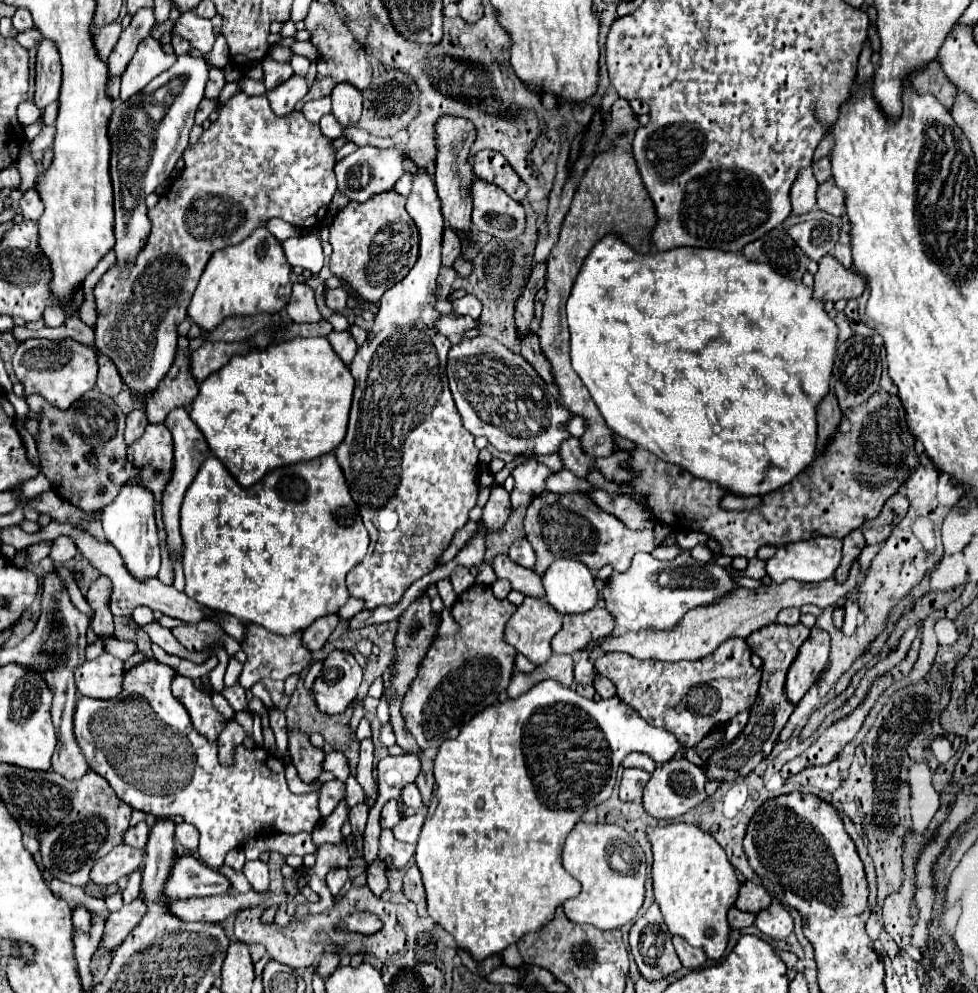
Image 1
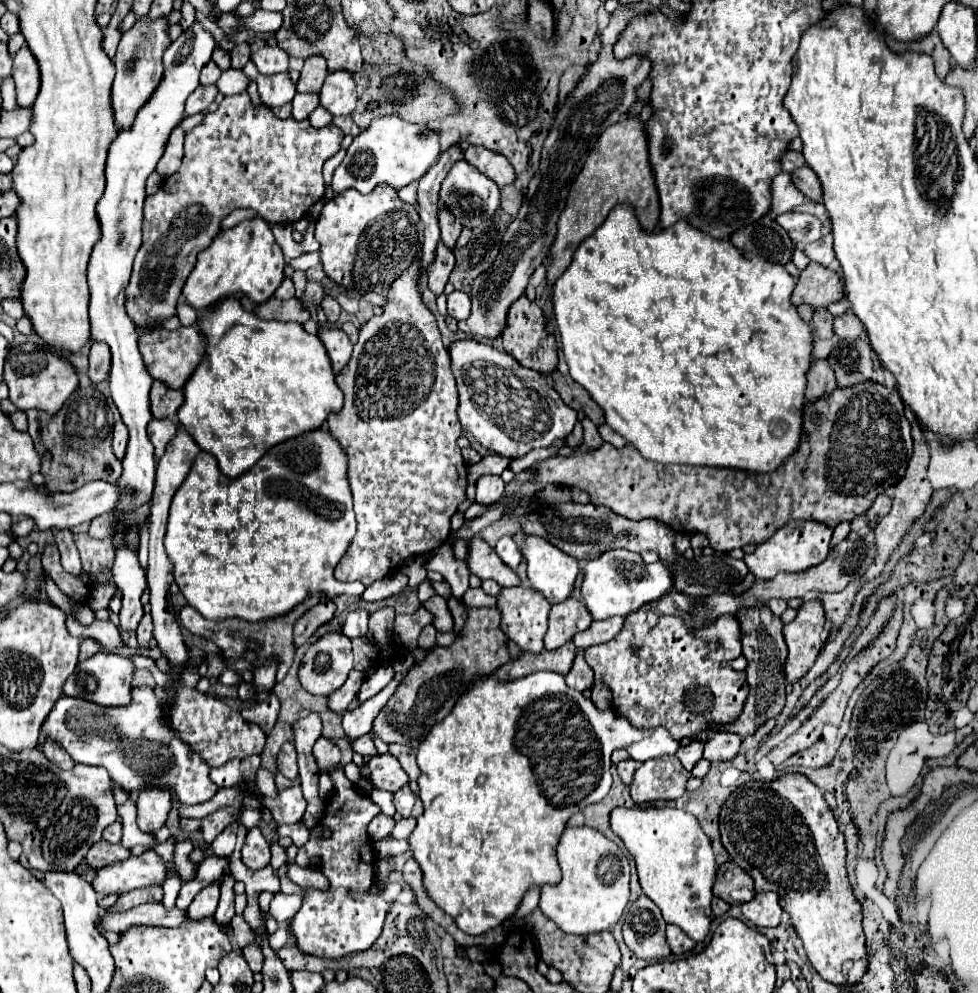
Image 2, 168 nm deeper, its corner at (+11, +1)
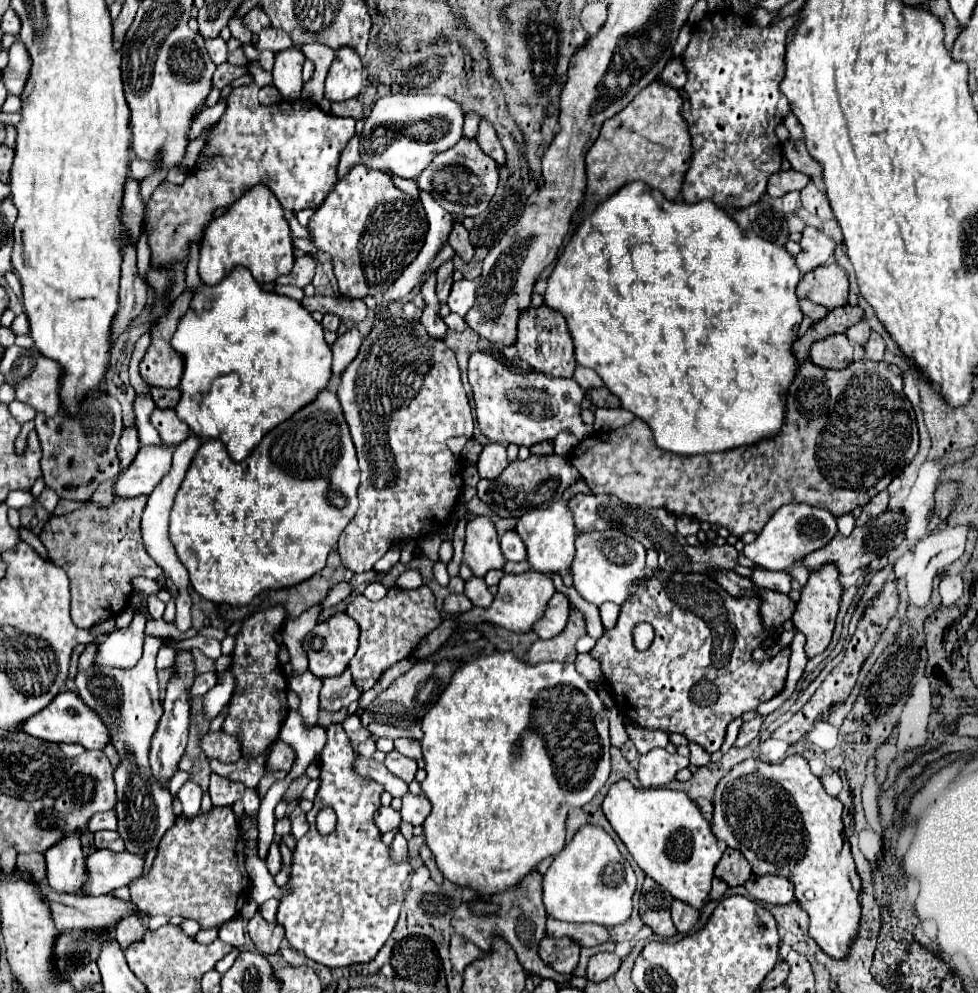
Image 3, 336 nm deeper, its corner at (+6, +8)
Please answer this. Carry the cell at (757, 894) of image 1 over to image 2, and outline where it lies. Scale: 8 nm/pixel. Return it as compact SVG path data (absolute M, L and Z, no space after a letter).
M726 862L726 864L720 864L718 866L718 872L716 872L716 880L714 880L714 894L722 900L726 900L728 904L734 904L730 892L736 890L736 888L750 888L752 890L754 882L752 878L734 862Z

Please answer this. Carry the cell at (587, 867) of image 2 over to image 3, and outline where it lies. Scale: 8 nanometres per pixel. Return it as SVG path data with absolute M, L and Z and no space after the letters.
M597 825L581 827L543 875L543 903L547 913L565 923L597 923L607 929L631 915L635 873L619 853L615 841Z

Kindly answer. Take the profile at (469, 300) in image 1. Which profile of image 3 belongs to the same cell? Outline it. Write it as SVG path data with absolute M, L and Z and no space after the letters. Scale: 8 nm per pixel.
M469 279L455 281L447 299L449 309L463 317L473 307L473 303L475 303L475 283Z

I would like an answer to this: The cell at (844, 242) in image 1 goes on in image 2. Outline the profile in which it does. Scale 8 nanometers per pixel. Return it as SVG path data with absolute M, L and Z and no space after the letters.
M832 234L822 236L818 242L804 246L804 254L822 266L830 266L834 262L834 248L832 248Z

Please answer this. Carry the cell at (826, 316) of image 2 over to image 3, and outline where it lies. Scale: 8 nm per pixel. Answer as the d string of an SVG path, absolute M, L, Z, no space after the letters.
M801 301L801 311L811 317L813 321L819 321L821 317L825 317L829 311L825 307L819 307L819 305L813 305L811 301Z

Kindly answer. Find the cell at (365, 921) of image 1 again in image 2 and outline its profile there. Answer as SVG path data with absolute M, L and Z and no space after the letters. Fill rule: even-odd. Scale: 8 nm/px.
M342 764L328 770L328 776L334 782L334 792L326 802L324 816L312 826L310 840L298 850L296 864L302 868L310 868L310 860L320 858L316 870L328 878L330 888L306 888L302 906L288 922L288 926L292 936L296 938L298 948L304 954L324 960L338 960L348 954L364 952L378 940L386 912L390 910L394 898L402 892L402 882L384 882L382 892L370 892L372 884L378 882L378 876L376 854L366 828L370 820L382 810L366 792L362 792L344 776ZM326 828L332 832L330 838L322 836Z

